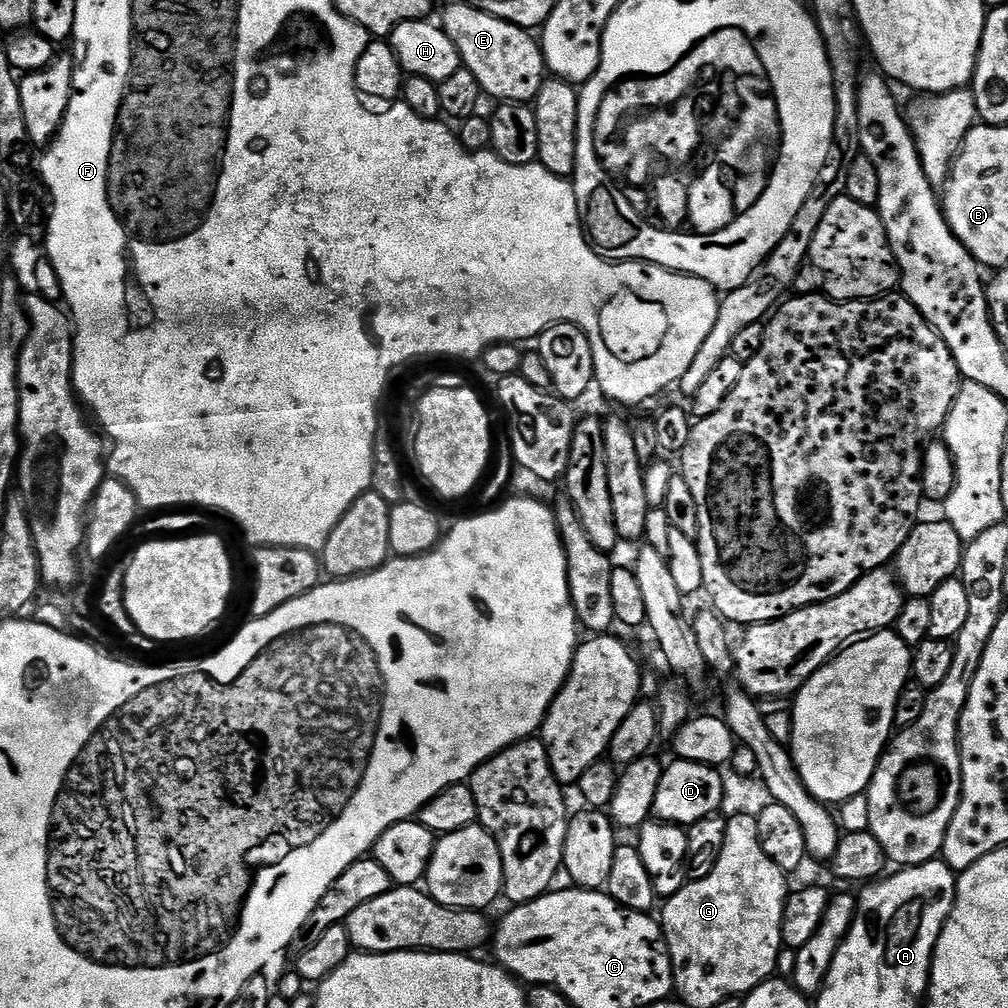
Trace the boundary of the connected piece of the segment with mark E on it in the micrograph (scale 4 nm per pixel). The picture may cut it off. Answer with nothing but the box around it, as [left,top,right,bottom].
[442,2,546,105]

